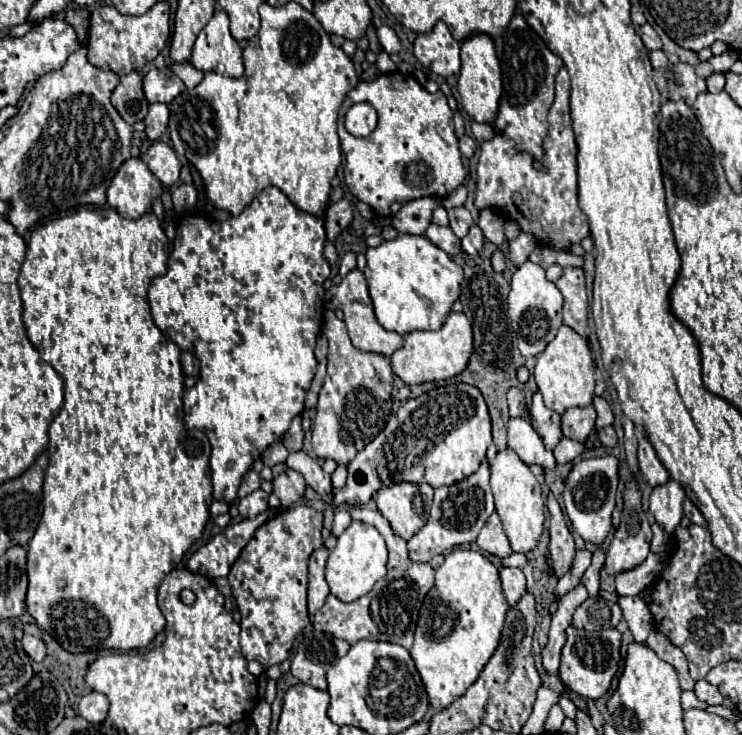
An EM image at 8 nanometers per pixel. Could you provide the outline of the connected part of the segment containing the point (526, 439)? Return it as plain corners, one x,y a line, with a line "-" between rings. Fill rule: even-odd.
511,418
507,432
507,446
517,452
525,464
537,464
541,468
553,468
553,450
547,450
539,434
533,430
531,422
525,418

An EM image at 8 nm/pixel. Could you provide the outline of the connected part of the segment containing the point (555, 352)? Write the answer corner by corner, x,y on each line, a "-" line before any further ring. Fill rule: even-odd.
561,326
557,336
547,344
545,352
537,356
535,364
535,382
539,392
543,394
545,406
557,414
565,414
569,408
585,408
591,406
595,378
593,378
593,356
587,348
585,338
575,334
569,326

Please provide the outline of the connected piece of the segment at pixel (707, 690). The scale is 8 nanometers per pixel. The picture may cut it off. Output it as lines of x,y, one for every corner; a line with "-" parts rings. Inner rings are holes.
697,680
695,682
695,694
697,694
699,700
703,700
703,702
707,702
711,706
713,704
723,704
721,692
715,686
711,686
707,680

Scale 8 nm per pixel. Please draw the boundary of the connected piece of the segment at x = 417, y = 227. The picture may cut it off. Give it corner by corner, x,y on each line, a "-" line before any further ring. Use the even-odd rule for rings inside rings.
427,198
409,202
391,218
391,226
399,234
411,236
423,236
429,224
431,224
431,206
427,204

